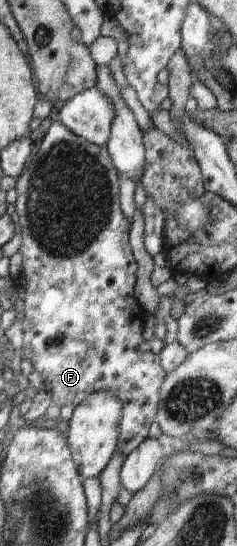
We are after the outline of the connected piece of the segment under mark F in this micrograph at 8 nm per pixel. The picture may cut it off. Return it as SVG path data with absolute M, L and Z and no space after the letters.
M54 119L40 142L40 148L34 155L30 155L27 165L17 178L17 213L19 214L20 228L22 228L22 245L19 248L22 254L22 285L21 293L24 301L25 318L23 324L23 358L28 358L36 371L46 384L46 391L51 393L51 404L59 406L74 404L78 406L82 400L93 392L110 391L122 402L122 424L119 426L117 449L128 456L146 437L150 424L156 420L159 407L159 392L161 384L167 375L160 364L159 355L154 354L150 343L142 337L145 325L145 310L135 297L135 284L137 277L137 262L133 257L129 245L129 232L131 226L124 216L119 201L119 172L114 166L113 160L106 147L88 142L72 131L69 131L60 121Z

